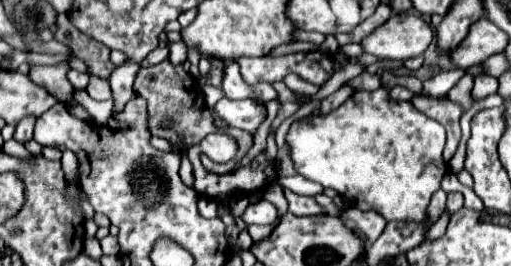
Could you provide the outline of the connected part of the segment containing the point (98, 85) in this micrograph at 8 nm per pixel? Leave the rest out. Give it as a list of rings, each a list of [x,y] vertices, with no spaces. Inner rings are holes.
[[[92,75],[89,78],[86,91],[96,101],[105,101],[112,98],[109,82]]]

